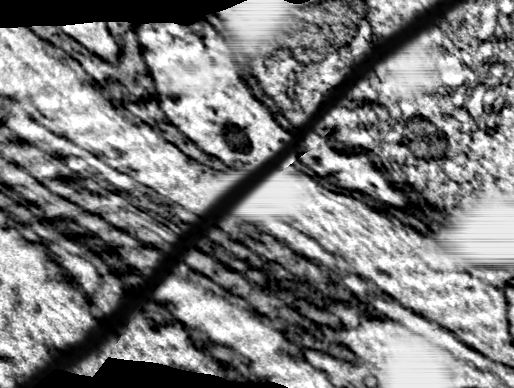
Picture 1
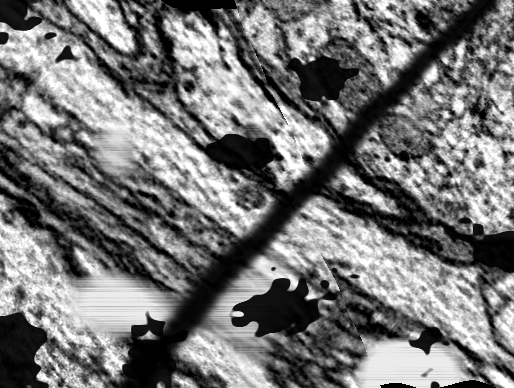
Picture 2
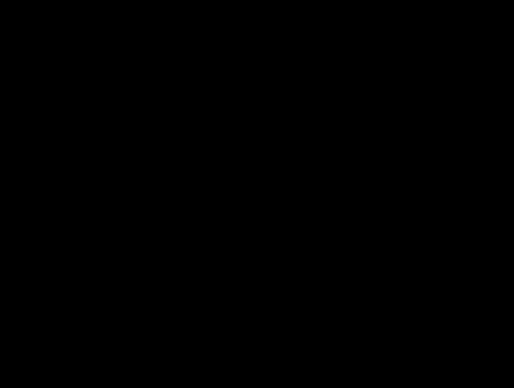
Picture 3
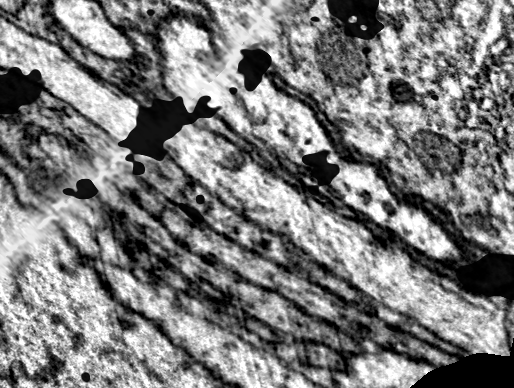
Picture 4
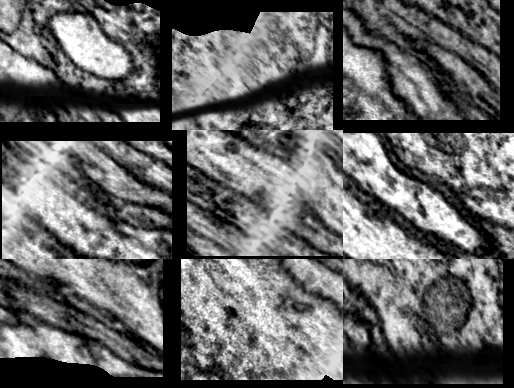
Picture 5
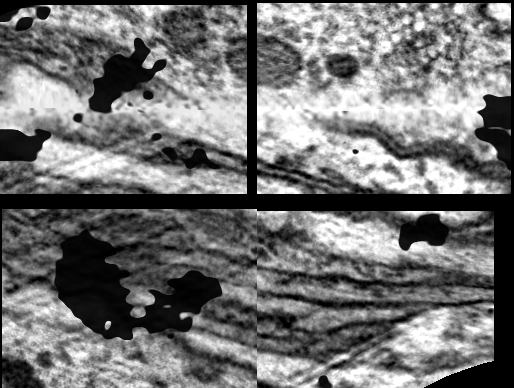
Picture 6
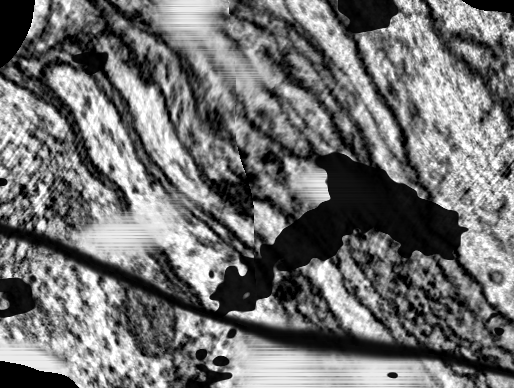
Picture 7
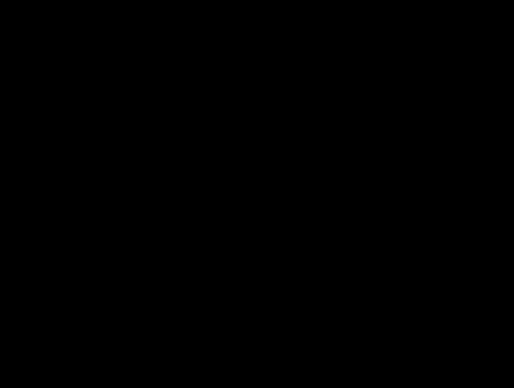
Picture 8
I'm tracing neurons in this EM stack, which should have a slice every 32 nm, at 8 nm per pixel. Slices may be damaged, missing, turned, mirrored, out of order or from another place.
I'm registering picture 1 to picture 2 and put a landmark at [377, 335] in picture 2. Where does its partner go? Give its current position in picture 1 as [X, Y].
[395, 329]

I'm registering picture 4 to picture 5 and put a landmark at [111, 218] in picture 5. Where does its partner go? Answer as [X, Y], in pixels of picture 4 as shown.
[278, 354]

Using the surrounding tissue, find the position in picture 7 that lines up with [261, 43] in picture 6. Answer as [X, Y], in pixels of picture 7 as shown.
[141, 335]

